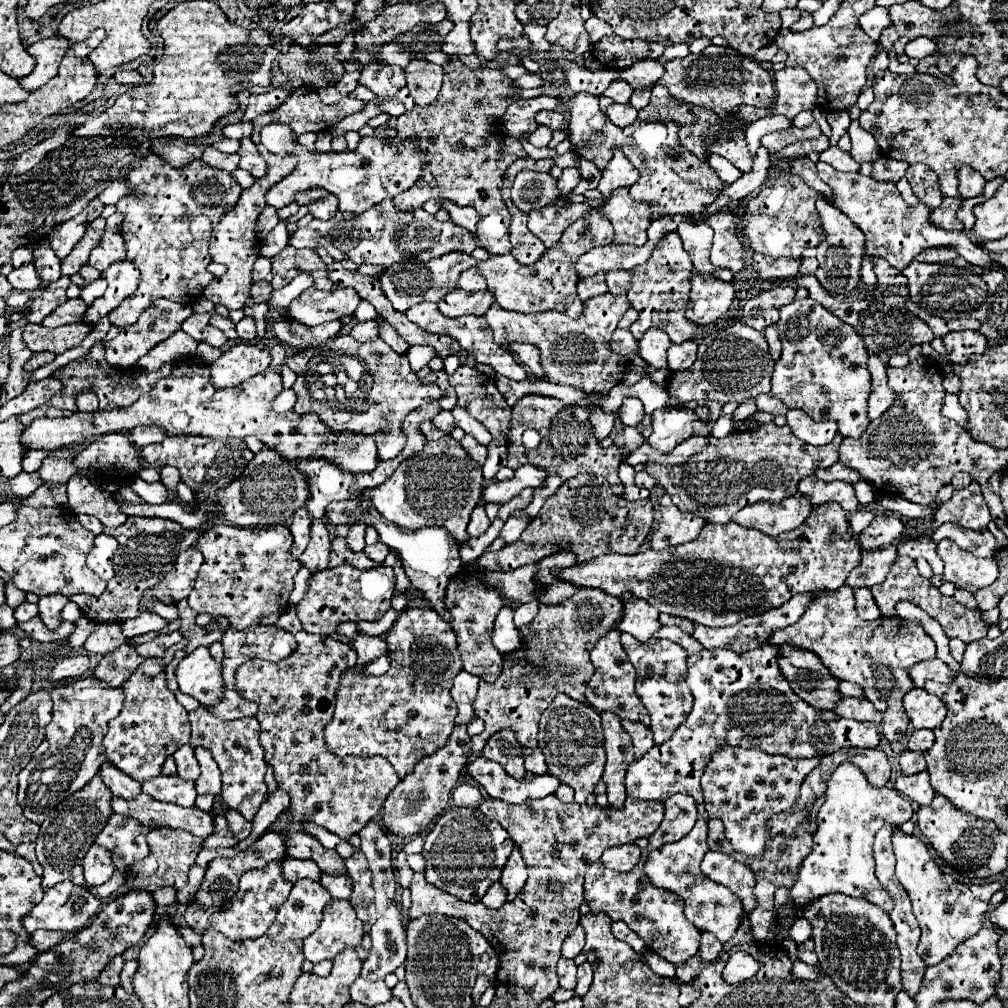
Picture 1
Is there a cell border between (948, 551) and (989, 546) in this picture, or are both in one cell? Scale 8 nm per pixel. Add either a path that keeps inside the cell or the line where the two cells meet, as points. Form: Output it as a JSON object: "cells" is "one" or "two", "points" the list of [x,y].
{"cells":"two","points":[[937,543],[940,540],[948,539],[976,556],[982,558],[995,557]]}

